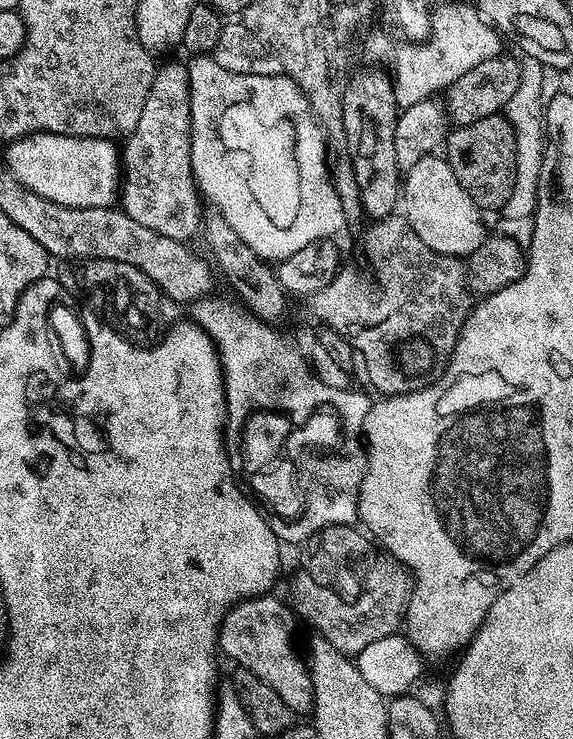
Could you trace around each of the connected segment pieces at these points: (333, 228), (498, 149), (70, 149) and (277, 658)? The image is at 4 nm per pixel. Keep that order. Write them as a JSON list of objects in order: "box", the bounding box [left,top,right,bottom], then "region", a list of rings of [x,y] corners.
[{"box":[188,54,346,262],"region":[[[200,54],[195,57],[196,61],[188,64],[190,74],[190,102],[192,103],[192,173],[196,175],[196,185],[203,197],[213,200],[215,211],[218,211],[230,222],[230,226],[264,260],[279,262],[290,258],[290,254],[298,254],[302,246],[310,246],[319,240],[335,237],[335,232],[340,232],[346,225],[346,217],[343,212],[342,202],[335,192],[330,175],[330,164],[326,159],[325,133],[321,124],[312,115],[312,107],[302,89],[298,87],[291,76],[281,74],[278,76],[255,76],[254,74],[234,74],[230,70],[224,70],[218,66],[218,62],[207,55]]]},{"box":[446,114,516,213],"region":[[[504,114],[453,127],[446,137],[446,159],[454,178],[485,213],[503,210],[514,189],[515,142],[516,128]]]},{"box":[2,132,122,208],"region":[[[35,132],[11,141],[8,153],[2,156],[8,171],[26,190],[34,190],[50,202],[58,202],[67,208],[110,208],[117,203],[122,192],[122,152],[111,140],[89,136],[67,136],[53,132]]]},{"box":[218,594,312,714],"region":[[[276,594],[251,596],[249,600],[235,604],[224,615],[218,648],[223,655],[225,652],[230,659],[237,660],[235,663],[239,667],[250,670],[262,678],[262,682],[273,687],[282,697],[282,702],[290,706],[292,713],[308,714],[312,711],[312,675],[308,672],[305,657],[301,653],[300,657],[292,645],[292,631],[296,628],[297,617],[285,601],[284,604]]]}]

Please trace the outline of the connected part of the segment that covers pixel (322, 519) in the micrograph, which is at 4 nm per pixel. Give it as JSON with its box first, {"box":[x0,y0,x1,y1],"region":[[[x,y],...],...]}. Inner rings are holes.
{"box":[267,418,367,545],"region":[[[304,418],[287,437],[285,455],[296,472],[303,471],[306,474],[310,487],[305,490],[304,509],[293,520],[277,514],[267,519],[275,536],[285,545],[300,544],[313,535],[319,535],[328,525],[350,526],[359,521],[359,498],[367,468],[367,451],[356,450],[356,446],[362,442],[364,423],[361,420],[344,420],[344,424],[340,422],[340,432],[336,424],[336,420],[332,420],[328,426],[326,422],[310,422]],[[310,452],[330,452],[330,456],[326,454],[318,458]]]}

